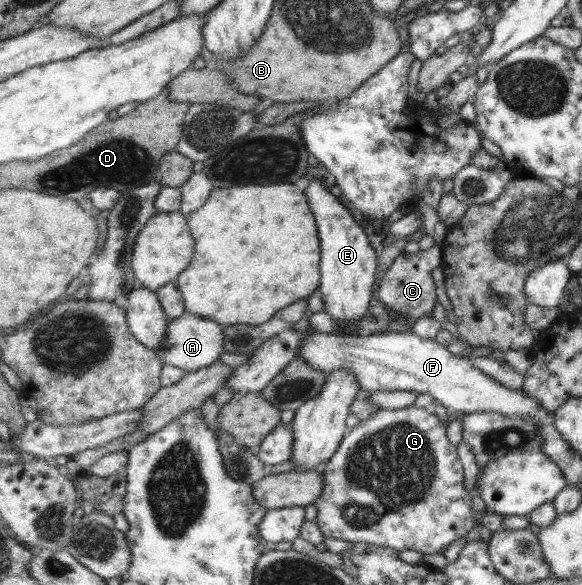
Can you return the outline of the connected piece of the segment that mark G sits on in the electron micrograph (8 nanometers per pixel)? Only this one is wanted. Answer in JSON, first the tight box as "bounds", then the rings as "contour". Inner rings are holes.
{"bounds":[313,407,505,555],"contour":[[[405,407],[405,409],[381,409],[369,421],[357,424],[348,432],[332,459],[326,461],[321,466],[323,466],[322,474],[324,475],[325,487],[320,498],[316,499],[313,504],[318,509],[316,519],[325,537],[333,537],[345,541],[361,541],[371,545],[382,545],[383,547],[395,548],[399,552],[405,551],[405,549],[412,549],[413,551],[427,555],[439,554],[439,551],[443,547],[447,547],[453,541],[465,537],[475,527],[480,527],[486,534],[492,534],[503,529],[502,525],[505,515],[487,509],[482,513],[481,519],[477,520],[481,521],[479,523],[481,526],[474,526],[473,509],[471,509],[473,507],[473,503],[471,502],[472,491],[468,491],[465,485],[464,465],[458,453],[458,446],[453,445],[453,442],[447,437],[447,427],[443,425],[443,421],[437,415],[434,415],[431,408]]]}

